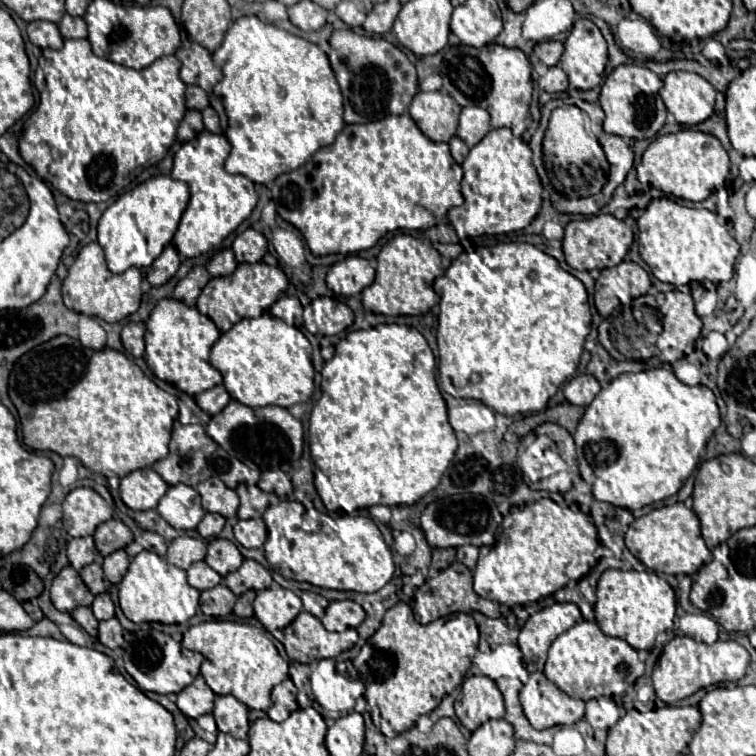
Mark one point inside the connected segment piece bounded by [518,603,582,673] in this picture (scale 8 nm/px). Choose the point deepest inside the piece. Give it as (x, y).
(542, 628)

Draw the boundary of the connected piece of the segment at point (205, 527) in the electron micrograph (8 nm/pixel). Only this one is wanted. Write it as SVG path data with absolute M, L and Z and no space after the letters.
M206 513L204 519L198 525L198 533L208 539L208 537L216 537L224 527L224 517L222 515L214 515L214 513Z

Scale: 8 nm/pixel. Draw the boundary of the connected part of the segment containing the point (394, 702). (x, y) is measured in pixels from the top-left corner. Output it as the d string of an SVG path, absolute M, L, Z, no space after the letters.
M396 603L386 611L380 629L370 641L362 647L354 665L366 685L366 701L374 725L386 737L393 738L410 729L420 715L436 709L462 683L462 675L470 669L478 649L478 627L468 613L456 613L420 625L406 603Z

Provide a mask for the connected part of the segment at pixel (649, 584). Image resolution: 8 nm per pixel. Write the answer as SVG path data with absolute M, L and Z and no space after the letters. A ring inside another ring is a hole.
M618 571L602 573L596 587L596 623L606 635L628 641L634 649L652 649L658 633L672 629L676 615L674 589L654 571Z

